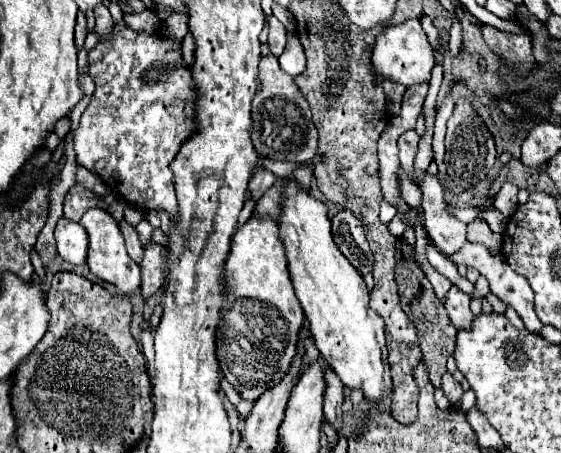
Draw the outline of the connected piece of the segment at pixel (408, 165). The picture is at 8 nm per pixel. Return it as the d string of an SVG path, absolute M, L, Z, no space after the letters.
M406 131L398 137L398 149L400 149L400 165L406 169L406 173L412 177L412 165L414 157L418 153L418 135L416 131Z

